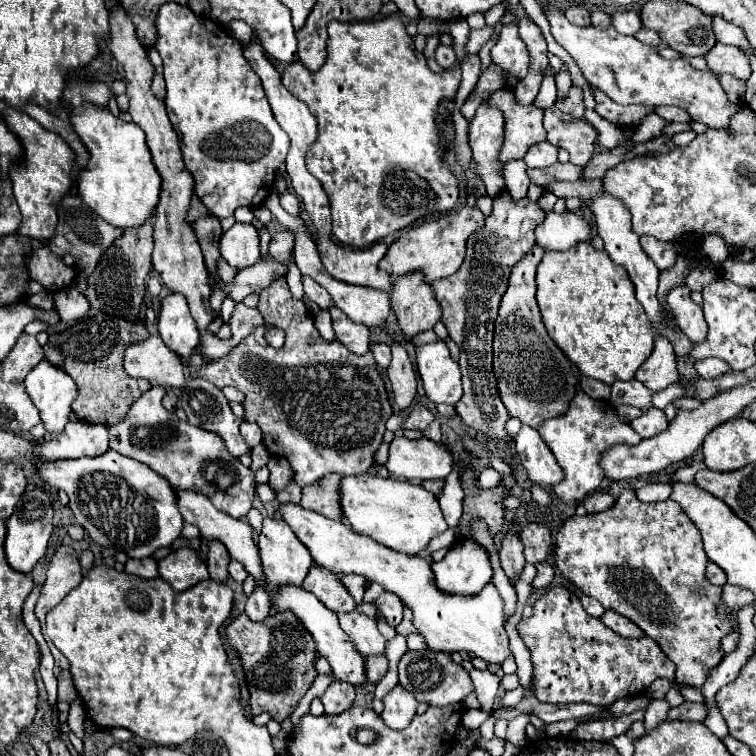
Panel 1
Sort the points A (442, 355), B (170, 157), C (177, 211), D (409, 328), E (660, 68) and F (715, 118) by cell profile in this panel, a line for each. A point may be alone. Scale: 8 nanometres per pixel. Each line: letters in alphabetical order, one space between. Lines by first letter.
A
B C
D
E F

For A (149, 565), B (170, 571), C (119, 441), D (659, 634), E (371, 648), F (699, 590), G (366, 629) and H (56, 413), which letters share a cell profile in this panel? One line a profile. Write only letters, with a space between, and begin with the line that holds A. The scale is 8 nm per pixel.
A
B
C
D F
E G
H

